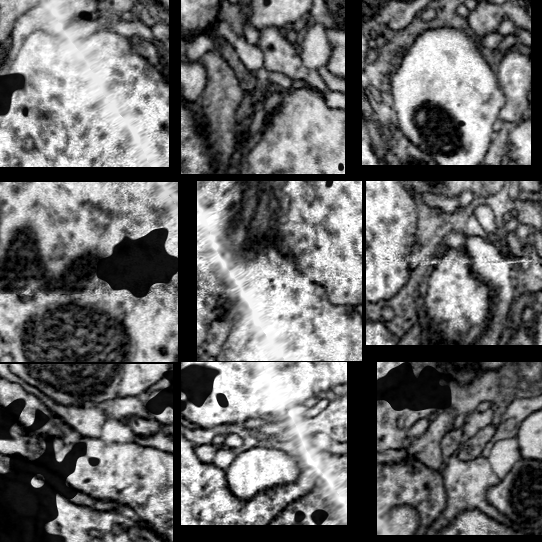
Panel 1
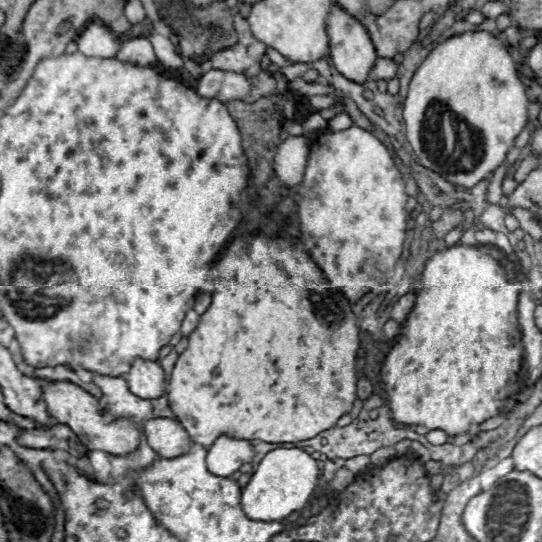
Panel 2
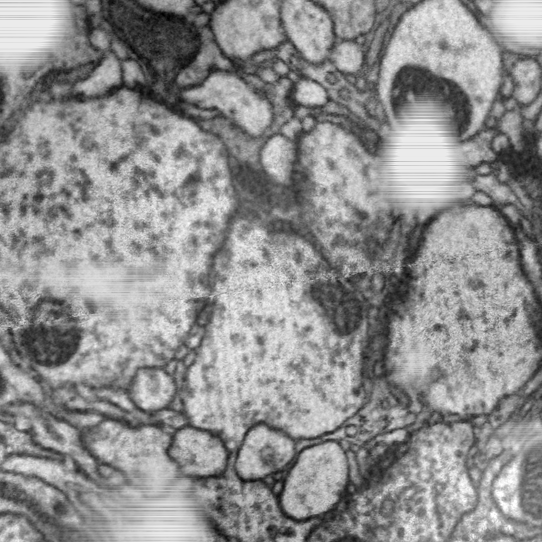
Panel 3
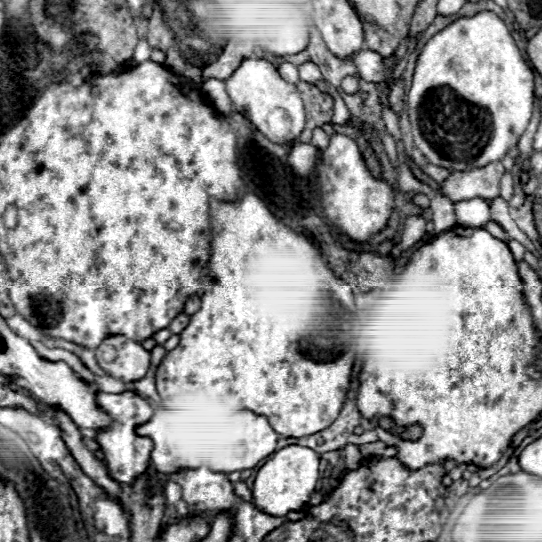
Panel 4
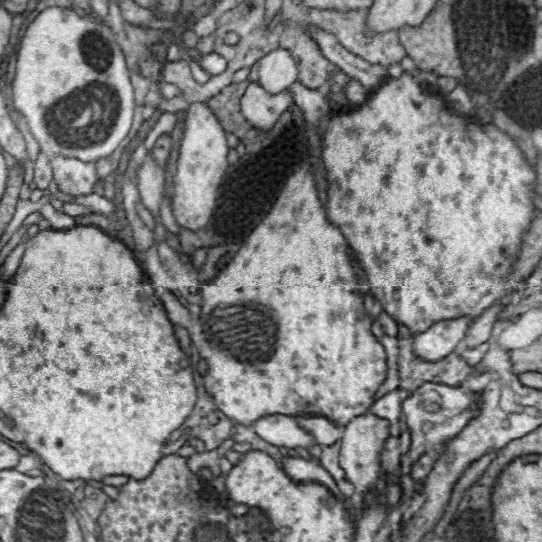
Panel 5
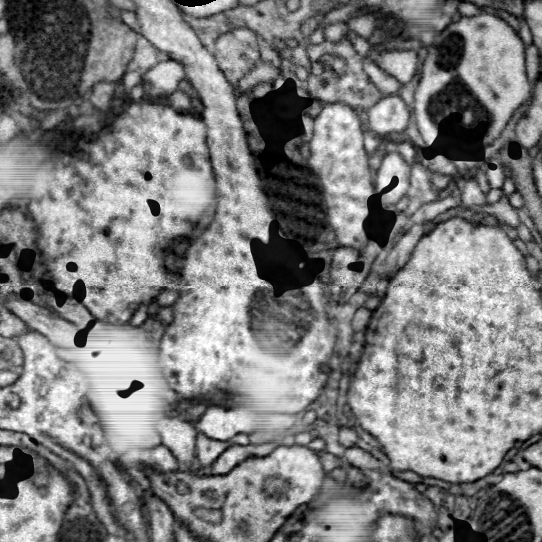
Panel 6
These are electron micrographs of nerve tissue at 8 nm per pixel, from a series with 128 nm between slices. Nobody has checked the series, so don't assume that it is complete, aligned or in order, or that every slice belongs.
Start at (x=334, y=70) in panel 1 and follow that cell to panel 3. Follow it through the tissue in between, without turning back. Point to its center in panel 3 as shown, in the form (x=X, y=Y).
(x=309, y=25)

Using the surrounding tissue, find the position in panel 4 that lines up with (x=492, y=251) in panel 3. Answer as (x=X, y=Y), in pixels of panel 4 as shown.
(x=493, y=285)

